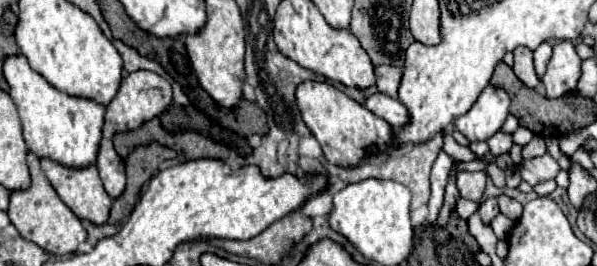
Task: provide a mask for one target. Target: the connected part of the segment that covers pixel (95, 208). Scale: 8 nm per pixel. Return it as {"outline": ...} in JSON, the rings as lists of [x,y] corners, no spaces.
{"outline":[[[41,159],[41,169],[47,175],[51,187],[57,191],[57,195],[61,197],[61,201],[81,219],[81,221],[91,221],[95,225],[103,225],[109,219],[109,205],[113,203],[113,199],[105,193],[103,183],[99,179],[99,171],[95,165],[85,167],[85,169],[69,169],[63,167],[55,161],[49,159]]]}

